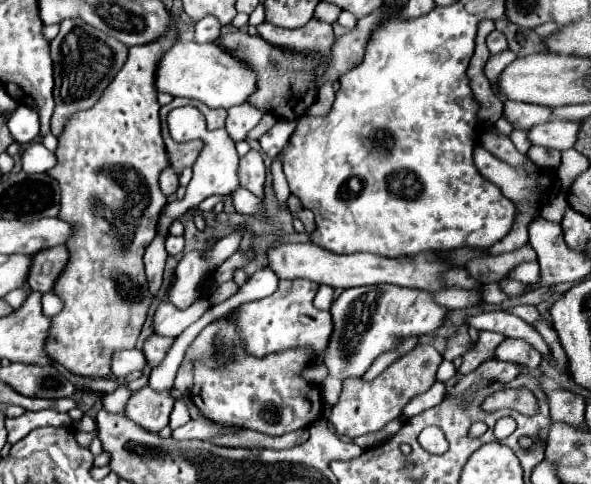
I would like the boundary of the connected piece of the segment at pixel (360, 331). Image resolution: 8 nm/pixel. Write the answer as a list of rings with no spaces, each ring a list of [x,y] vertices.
[[[391,284],[345,290],[331,306],[335,330],[323,360],[329,368],[329,378],[327,382],[323,382],[323,400],[335,404],[339,394],[339,382],[343,382],[349,376],[365,374],[379,354],[395,348],[403,338],[411,334],[421,336],[437,330],[443,322],[445,312],[447,310],[443,306],[437,306],[433,302],[431,292],[423,290],[401,288]]]

